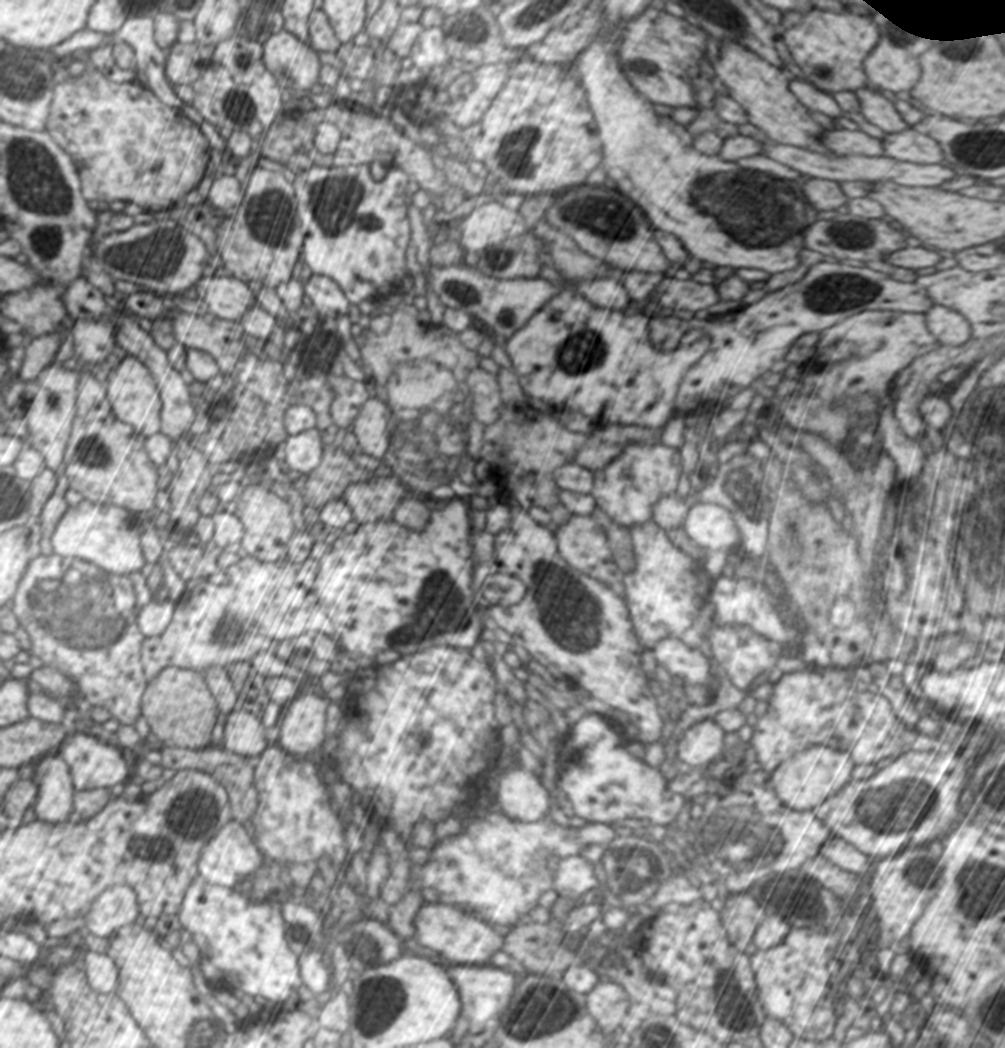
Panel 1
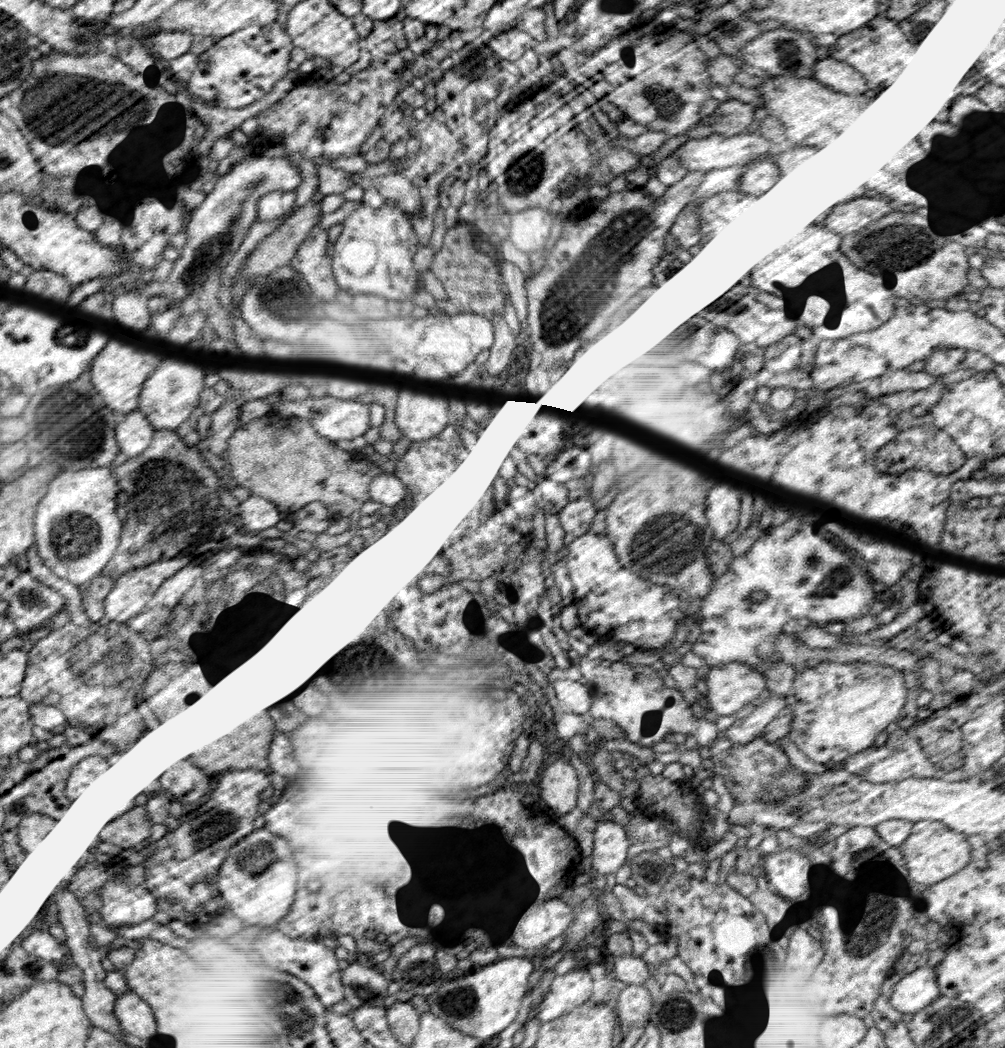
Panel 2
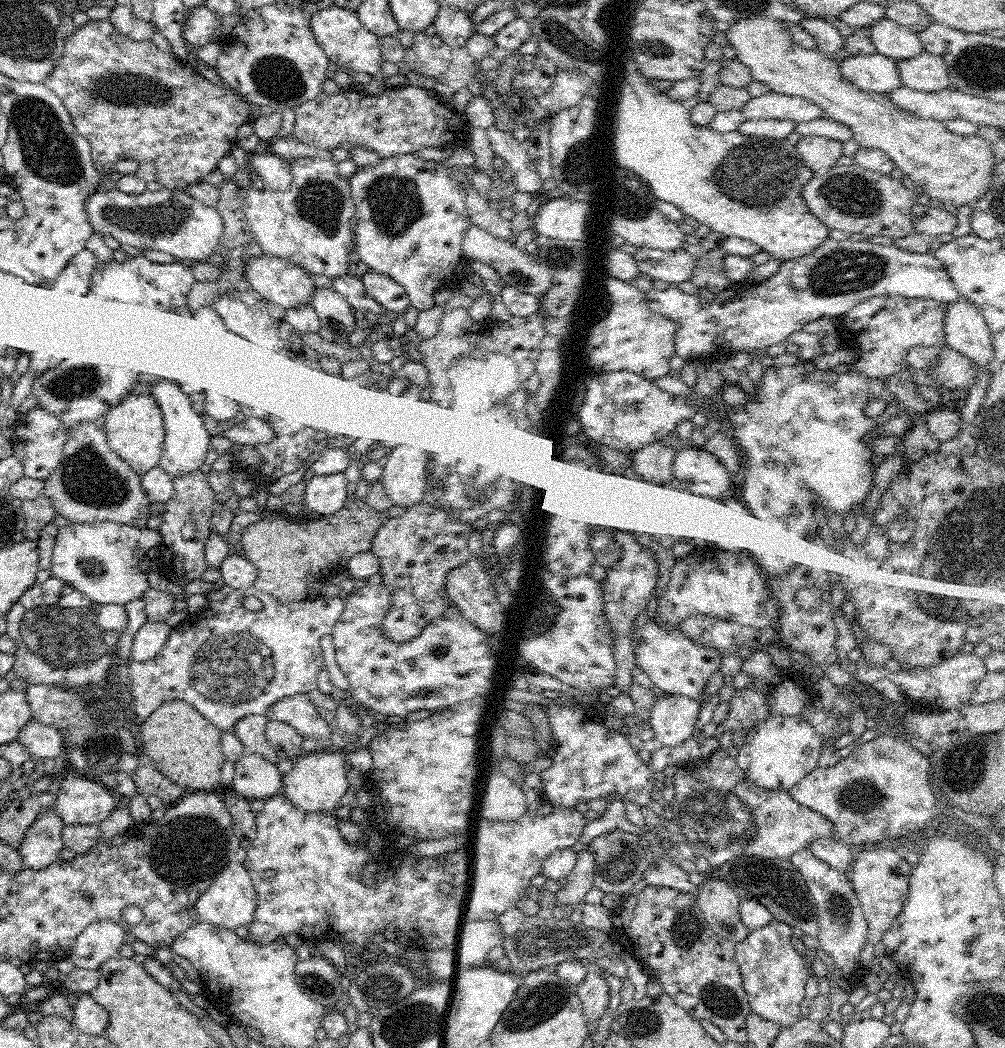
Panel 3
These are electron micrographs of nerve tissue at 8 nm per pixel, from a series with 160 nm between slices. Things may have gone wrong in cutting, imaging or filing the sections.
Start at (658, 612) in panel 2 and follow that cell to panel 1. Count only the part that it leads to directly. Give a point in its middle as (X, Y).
(579, 633)

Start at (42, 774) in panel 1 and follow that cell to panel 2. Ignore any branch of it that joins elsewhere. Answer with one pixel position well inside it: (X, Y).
(37, 831)

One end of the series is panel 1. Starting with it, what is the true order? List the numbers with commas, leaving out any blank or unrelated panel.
1, 3, 2

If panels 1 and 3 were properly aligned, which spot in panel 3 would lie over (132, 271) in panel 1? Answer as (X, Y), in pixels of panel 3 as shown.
(145, 236)

